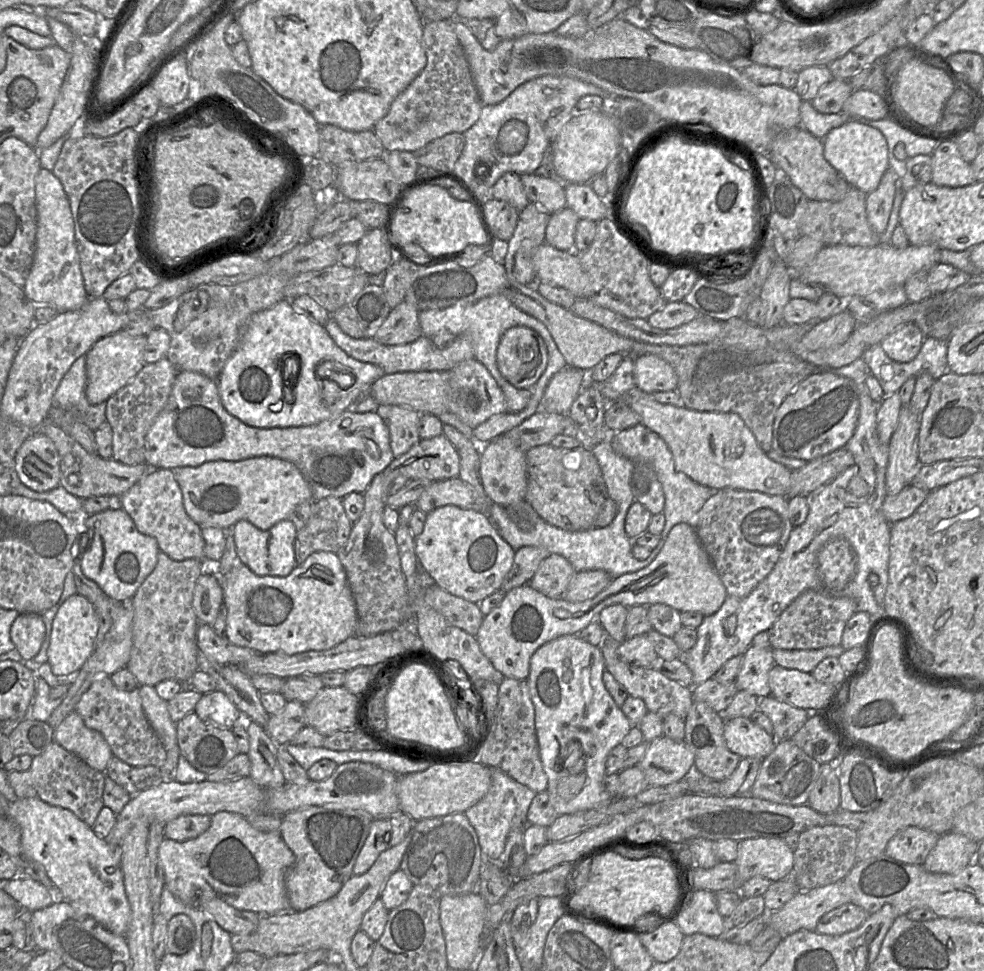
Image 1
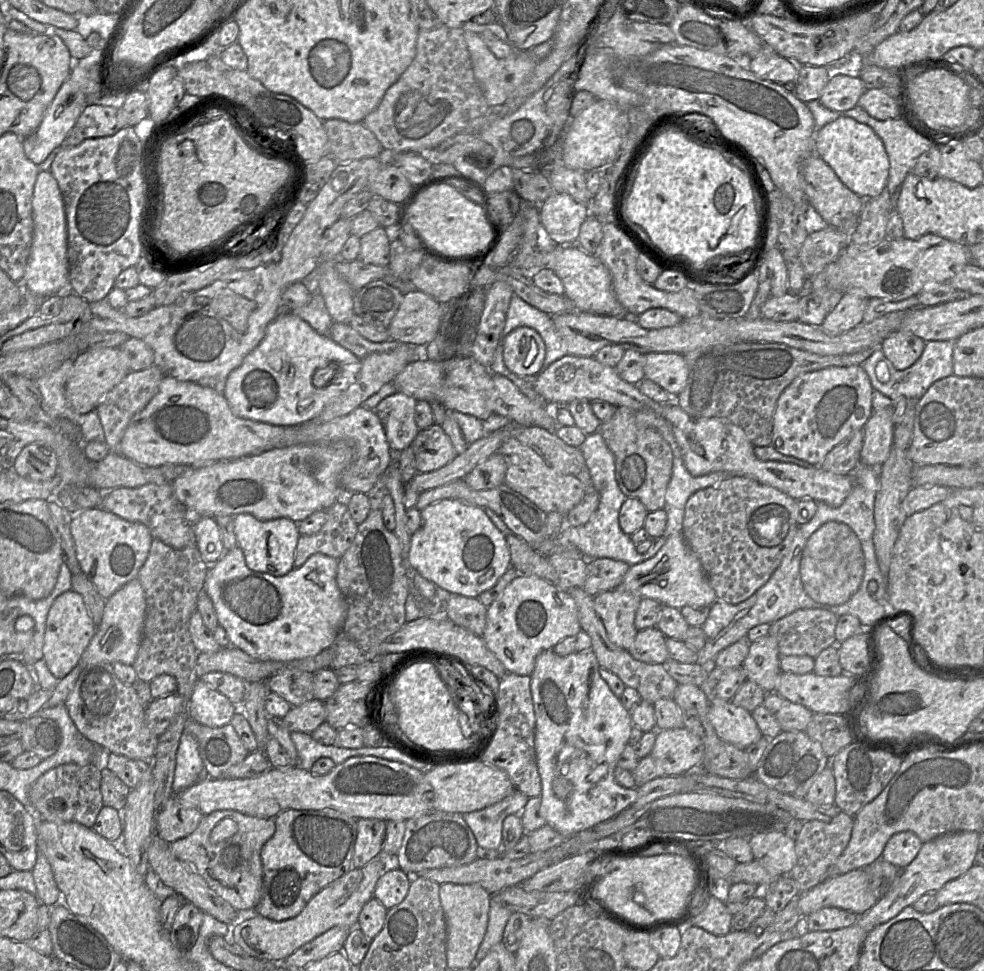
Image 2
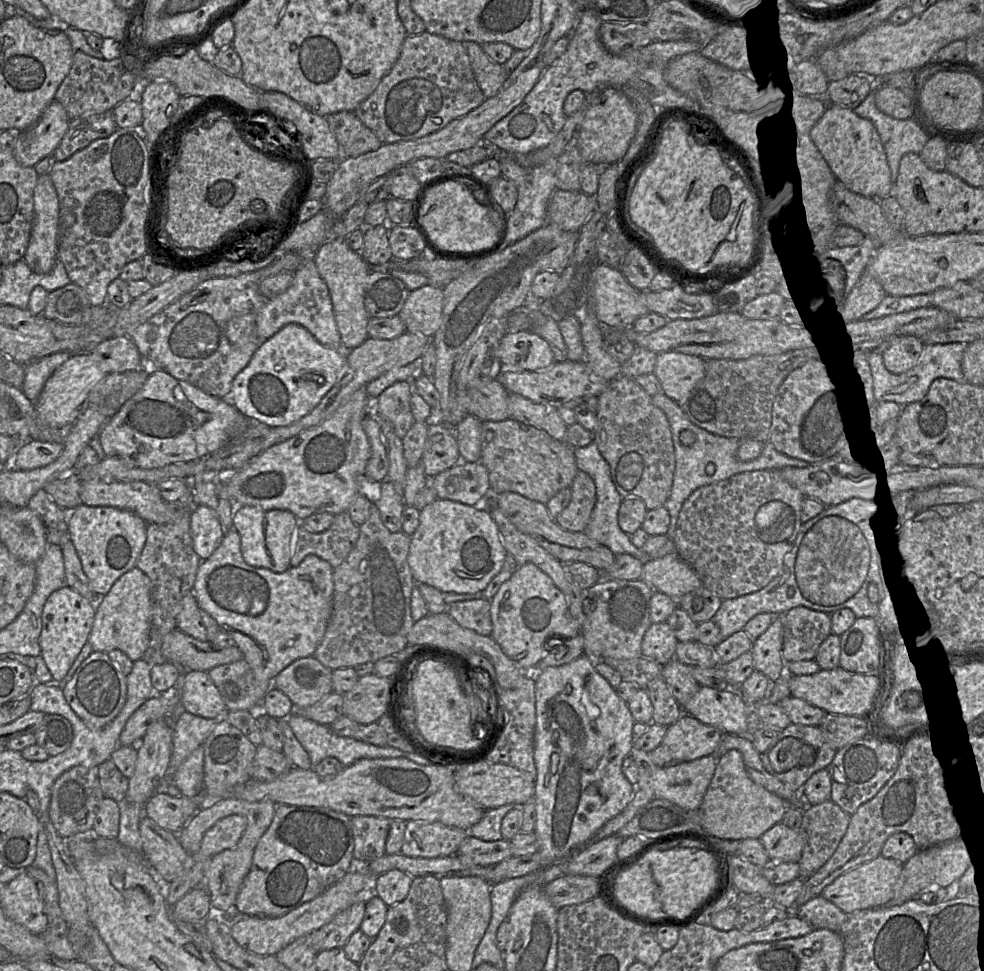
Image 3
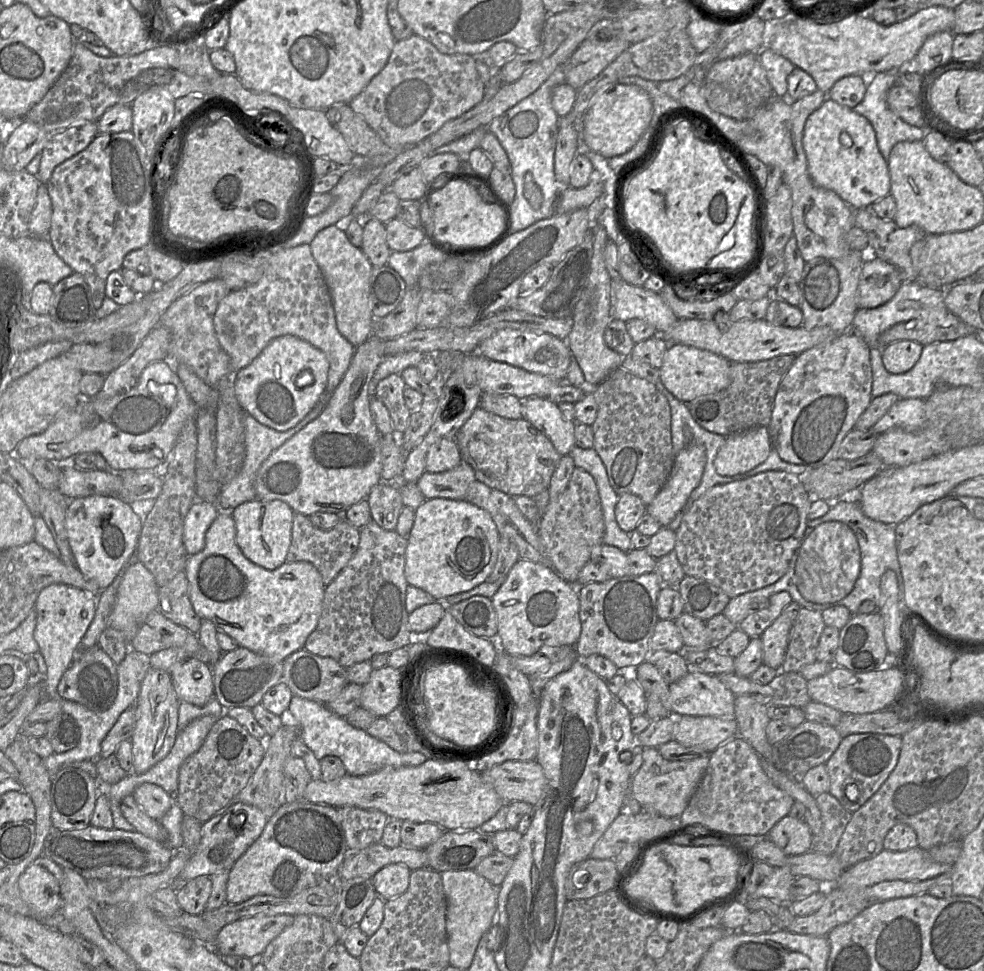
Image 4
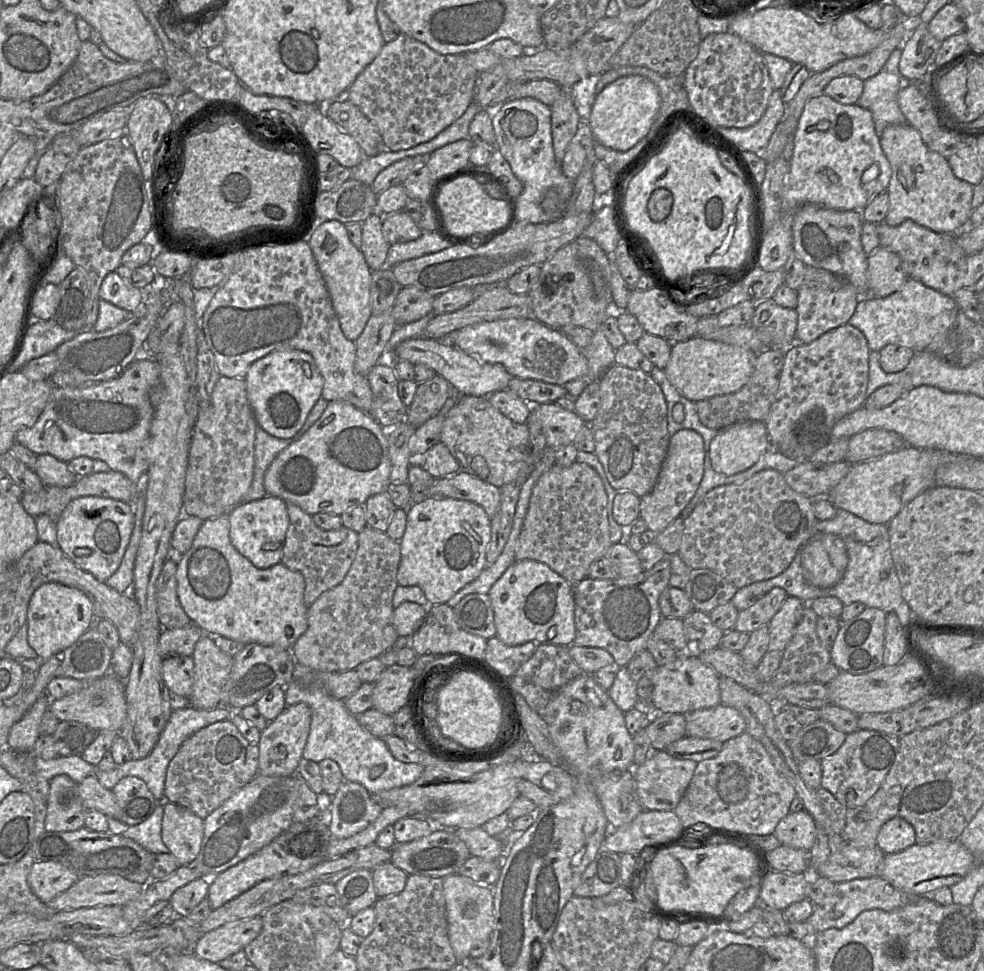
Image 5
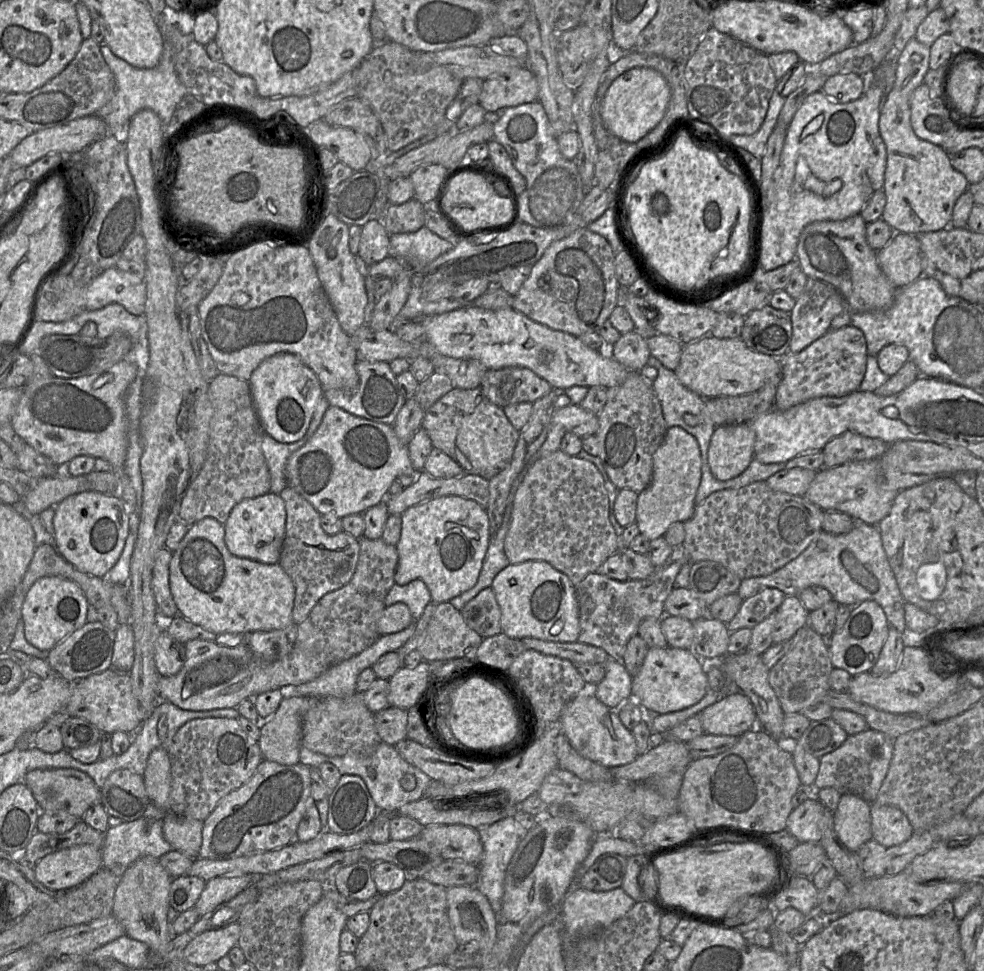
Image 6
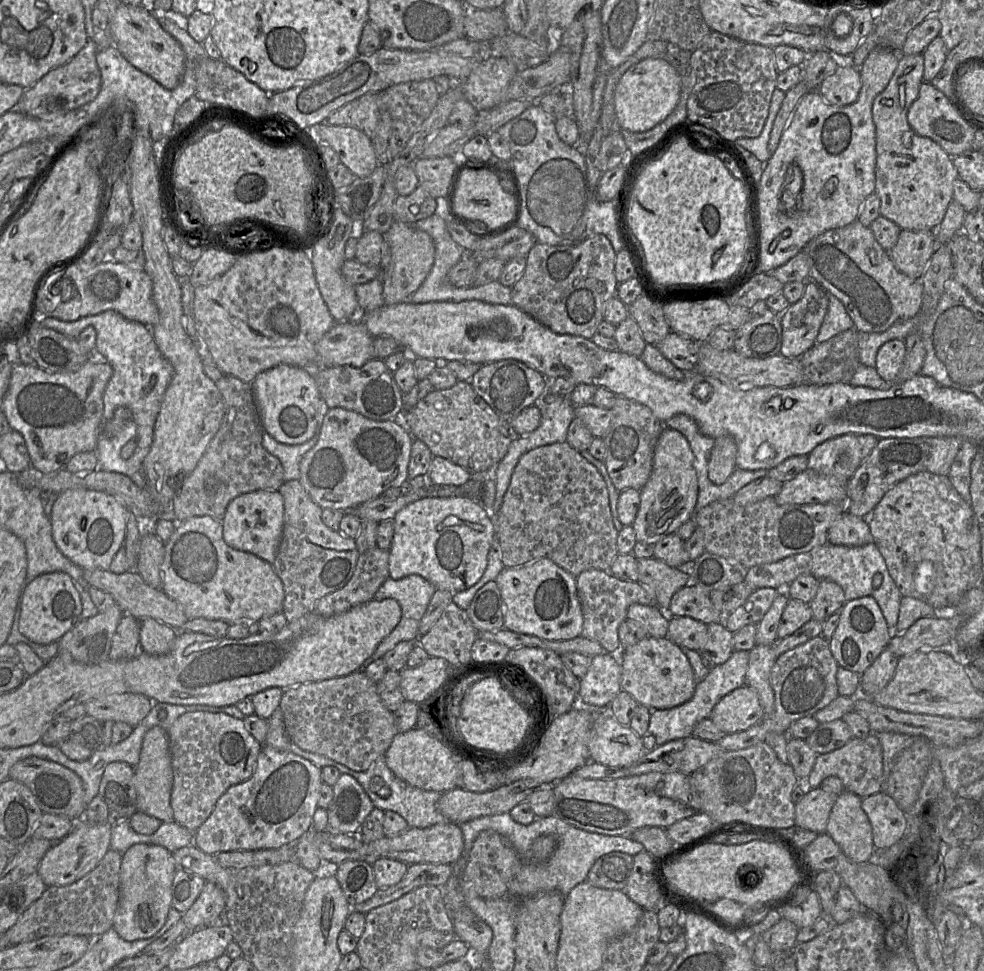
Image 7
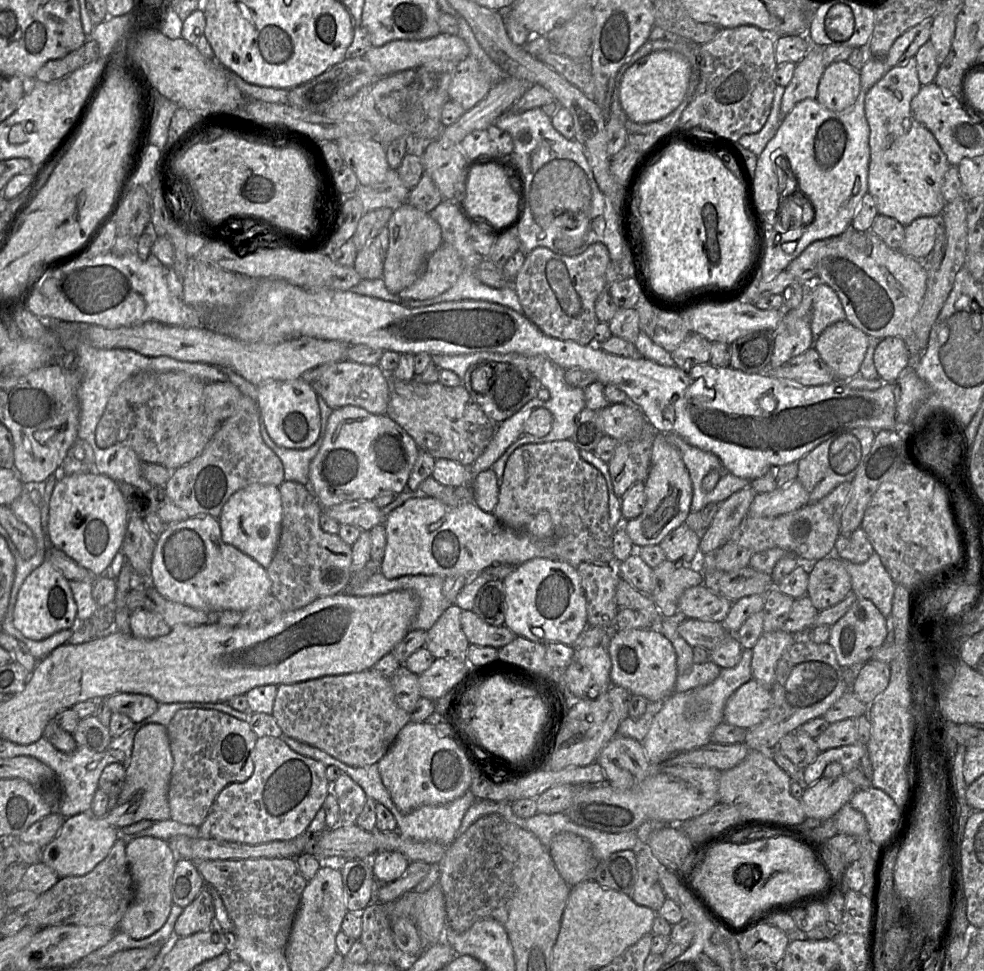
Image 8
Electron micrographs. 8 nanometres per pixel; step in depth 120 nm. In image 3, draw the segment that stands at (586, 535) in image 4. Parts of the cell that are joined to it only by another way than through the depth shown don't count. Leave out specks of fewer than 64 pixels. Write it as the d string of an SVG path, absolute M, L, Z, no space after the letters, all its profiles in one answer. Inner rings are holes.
M578 470L572 486L568 506L555 518L563 529L583 532L589 523L596 503L596 487L592 478Z

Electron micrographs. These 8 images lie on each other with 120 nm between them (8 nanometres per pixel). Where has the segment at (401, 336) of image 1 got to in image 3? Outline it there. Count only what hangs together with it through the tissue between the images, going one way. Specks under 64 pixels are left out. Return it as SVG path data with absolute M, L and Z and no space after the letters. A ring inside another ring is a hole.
M430 284L409 293L398 316L405 323L406 331L432 339L438 330L443 311L443 289Z

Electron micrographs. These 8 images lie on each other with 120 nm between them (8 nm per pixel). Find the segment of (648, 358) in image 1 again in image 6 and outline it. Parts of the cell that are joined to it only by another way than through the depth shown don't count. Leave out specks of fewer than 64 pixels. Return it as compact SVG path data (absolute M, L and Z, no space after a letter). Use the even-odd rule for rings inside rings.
M709 334L683 344L680 363L674 372L686 388L707 399L752 393L771 377L781 375L781 363L778 358L750 349L740 337L719 339Z

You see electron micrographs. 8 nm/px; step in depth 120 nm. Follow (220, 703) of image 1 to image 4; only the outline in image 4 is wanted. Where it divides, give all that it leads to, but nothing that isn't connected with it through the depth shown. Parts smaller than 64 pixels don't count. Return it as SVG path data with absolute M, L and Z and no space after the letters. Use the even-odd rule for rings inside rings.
M193 658L176 664L169 673L180 702L203 706L214 698L212 667Z

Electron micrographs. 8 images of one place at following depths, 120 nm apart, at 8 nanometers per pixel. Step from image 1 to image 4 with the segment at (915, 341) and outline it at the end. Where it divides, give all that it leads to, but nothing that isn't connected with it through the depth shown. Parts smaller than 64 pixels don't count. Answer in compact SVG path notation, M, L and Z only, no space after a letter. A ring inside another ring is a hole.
M900 340L885 346L881 351L882 363L892 374L903 374L918 362L923 345L911 341Z

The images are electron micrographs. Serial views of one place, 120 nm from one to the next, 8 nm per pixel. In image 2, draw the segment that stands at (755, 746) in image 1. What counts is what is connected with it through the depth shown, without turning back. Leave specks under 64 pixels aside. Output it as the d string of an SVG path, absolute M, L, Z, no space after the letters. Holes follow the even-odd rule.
M711 701L709 720L721 740L741 749L746 749L763 736L751 712L731 701Z

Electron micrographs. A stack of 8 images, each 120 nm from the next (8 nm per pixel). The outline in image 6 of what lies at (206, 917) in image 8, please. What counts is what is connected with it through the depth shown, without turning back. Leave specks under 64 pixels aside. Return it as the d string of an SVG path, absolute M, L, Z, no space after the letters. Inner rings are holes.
M249 874L214 877L206 881L205 887L193 908L200 916L212 912L216 907L230 901L246 889L255 878Z

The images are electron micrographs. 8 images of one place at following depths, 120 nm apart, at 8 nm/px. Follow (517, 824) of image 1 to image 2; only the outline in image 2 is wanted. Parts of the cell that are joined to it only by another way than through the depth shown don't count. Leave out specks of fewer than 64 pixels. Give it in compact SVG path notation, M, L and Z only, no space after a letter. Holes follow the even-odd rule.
M515 789L513 793L491 806L462 814L482 851L501 849L504 819L511 814L520 814L528 800L527 795Z

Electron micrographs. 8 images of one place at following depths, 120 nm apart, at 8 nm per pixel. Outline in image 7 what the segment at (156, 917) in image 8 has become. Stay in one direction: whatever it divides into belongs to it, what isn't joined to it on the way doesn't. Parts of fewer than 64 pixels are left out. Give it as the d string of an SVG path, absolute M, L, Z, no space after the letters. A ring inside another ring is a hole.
M154 844L132 845L124 854L120 868L120 894L113 928L126 941L147 939L163 927L171 906L172 882L176 863L172 853Z

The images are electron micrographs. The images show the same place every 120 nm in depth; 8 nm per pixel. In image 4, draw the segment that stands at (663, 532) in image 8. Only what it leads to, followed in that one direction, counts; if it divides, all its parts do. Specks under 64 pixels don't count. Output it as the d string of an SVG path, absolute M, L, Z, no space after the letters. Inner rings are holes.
M702 444L687 445L678 452L669 478L646 506L646 513L662 527L667 527L699 485L705 464L706 453Z

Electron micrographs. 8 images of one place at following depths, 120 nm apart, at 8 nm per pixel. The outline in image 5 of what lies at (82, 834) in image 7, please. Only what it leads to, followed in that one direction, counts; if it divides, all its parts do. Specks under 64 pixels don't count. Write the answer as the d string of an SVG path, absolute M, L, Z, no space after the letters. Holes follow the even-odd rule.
M35 861L27 881L31 891L43 902L48 903L69 889L78 875L57 861Z

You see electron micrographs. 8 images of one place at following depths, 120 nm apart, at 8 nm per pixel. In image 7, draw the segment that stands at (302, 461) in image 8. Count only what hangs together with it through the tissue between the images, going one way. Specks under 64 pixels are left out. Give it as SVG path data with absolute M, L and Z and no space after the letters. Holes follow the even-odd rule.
M320 398L315 434L310 440L302 444L290 445L280 443L263 431L262 446L280 461L284 470L284 481L299 480L300 461L304 454L317 443L323 420L328 410L329 407Z

